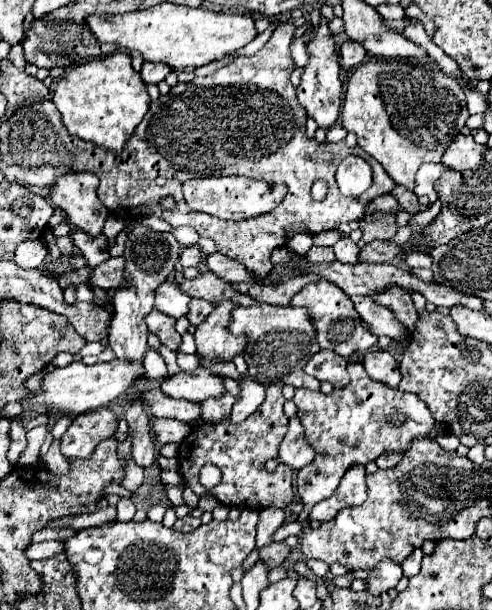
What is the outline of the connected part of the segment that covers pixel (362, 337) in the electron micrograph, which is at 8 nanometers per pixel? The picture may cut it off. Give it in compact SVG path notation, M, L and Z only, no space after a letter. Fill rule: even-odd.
M313 281L313 283L305 285L291 299L291 305L309 309L309 317L311 317L311 323L317 333L315 339L321 349L331 349L331 351L339 353L341 357L349 357L351 353L367 351L377 343L377 339L371 337L367 333L367 329L363 327L359 313L355 313L355 307L351 305L351 299L347 295L343 295L341 289L335 289L335 285L331 285L329 281Z

